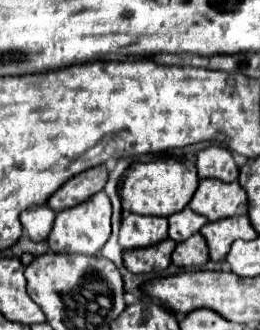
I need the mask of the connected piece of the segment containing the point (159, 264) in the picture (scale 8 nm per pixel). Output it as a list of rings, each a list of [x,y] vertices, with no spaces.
[[[165,239],[151,247],[123,251],[123,263],[131,273],[163,273],[171,265],[171,253],[175,249],[173,239]]]

